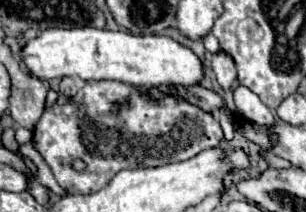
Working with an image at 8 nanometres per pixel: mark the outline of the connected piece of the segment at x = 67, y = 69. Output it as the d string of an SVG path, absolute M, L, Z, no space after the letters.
M94 26L53 27L42 30L20 50L28 72L40 80L78 76L90 80L118 80L132 86L188 88L200 84L204 66L198 56L168 36L140 36L98 30Z

